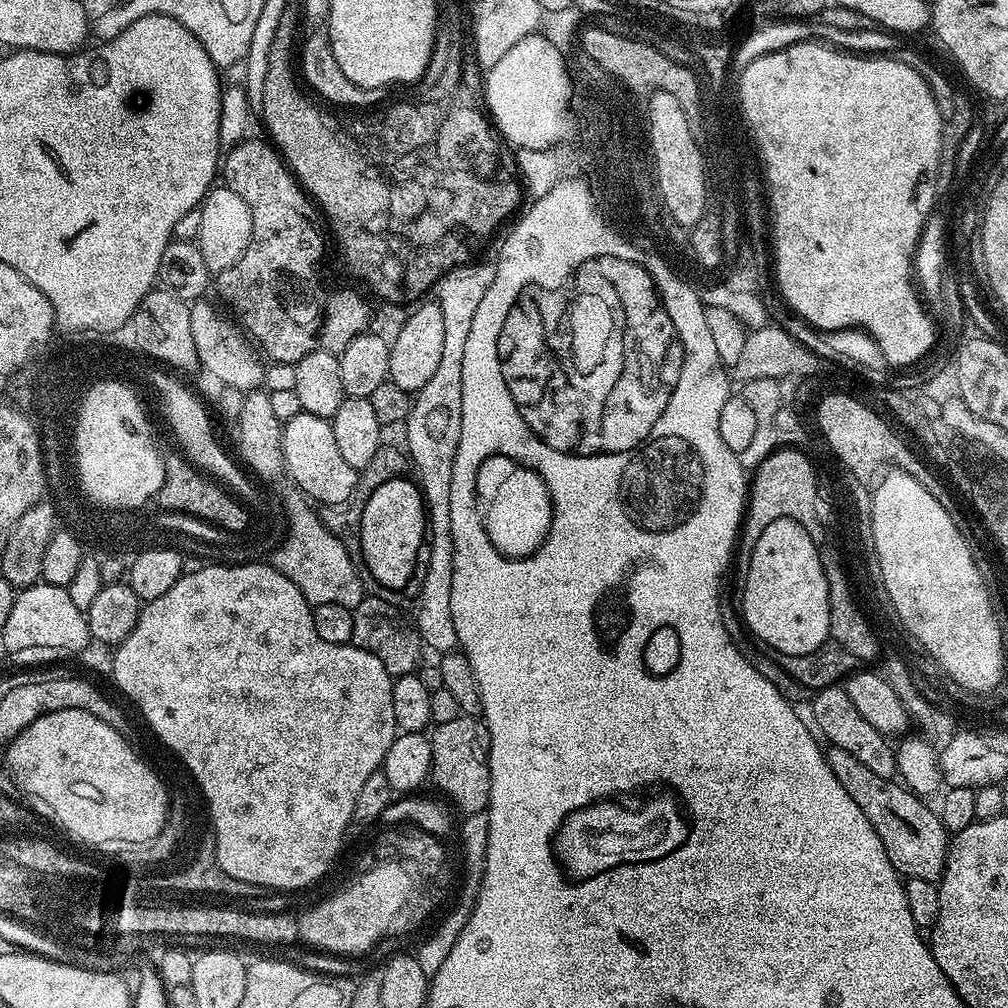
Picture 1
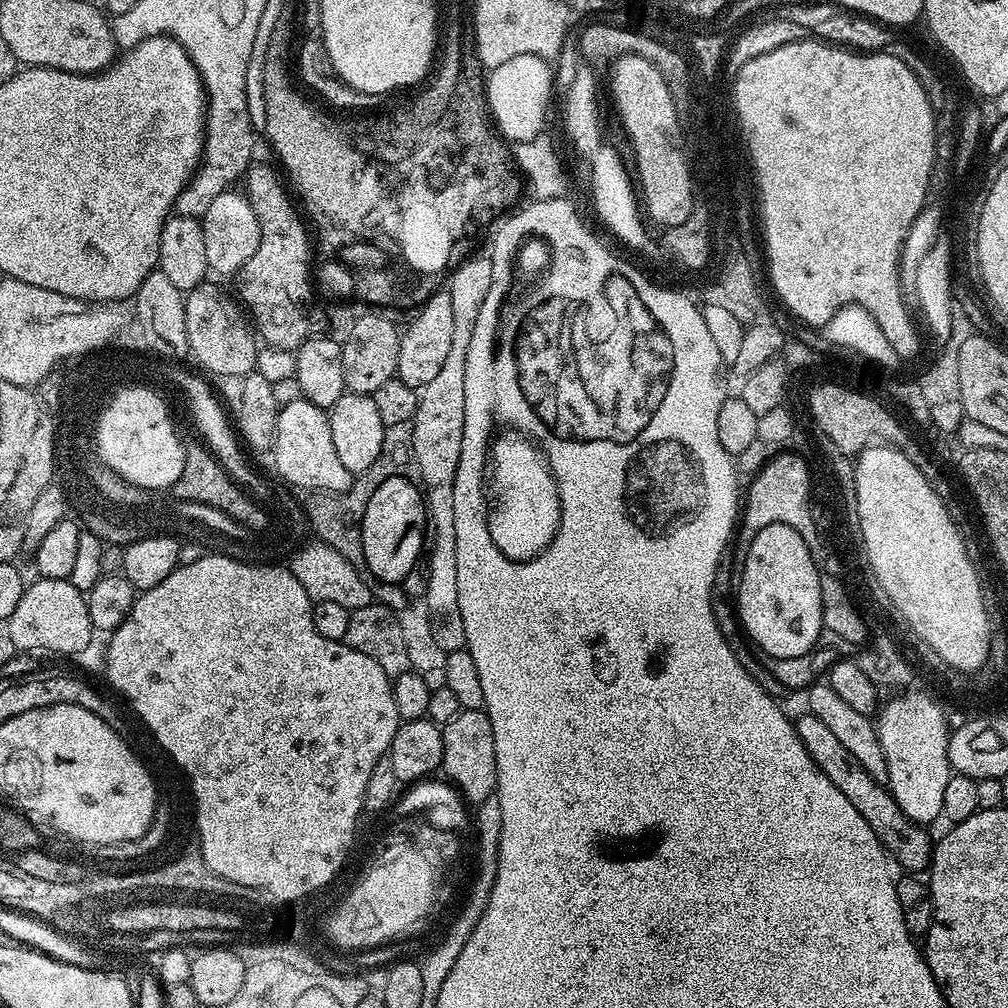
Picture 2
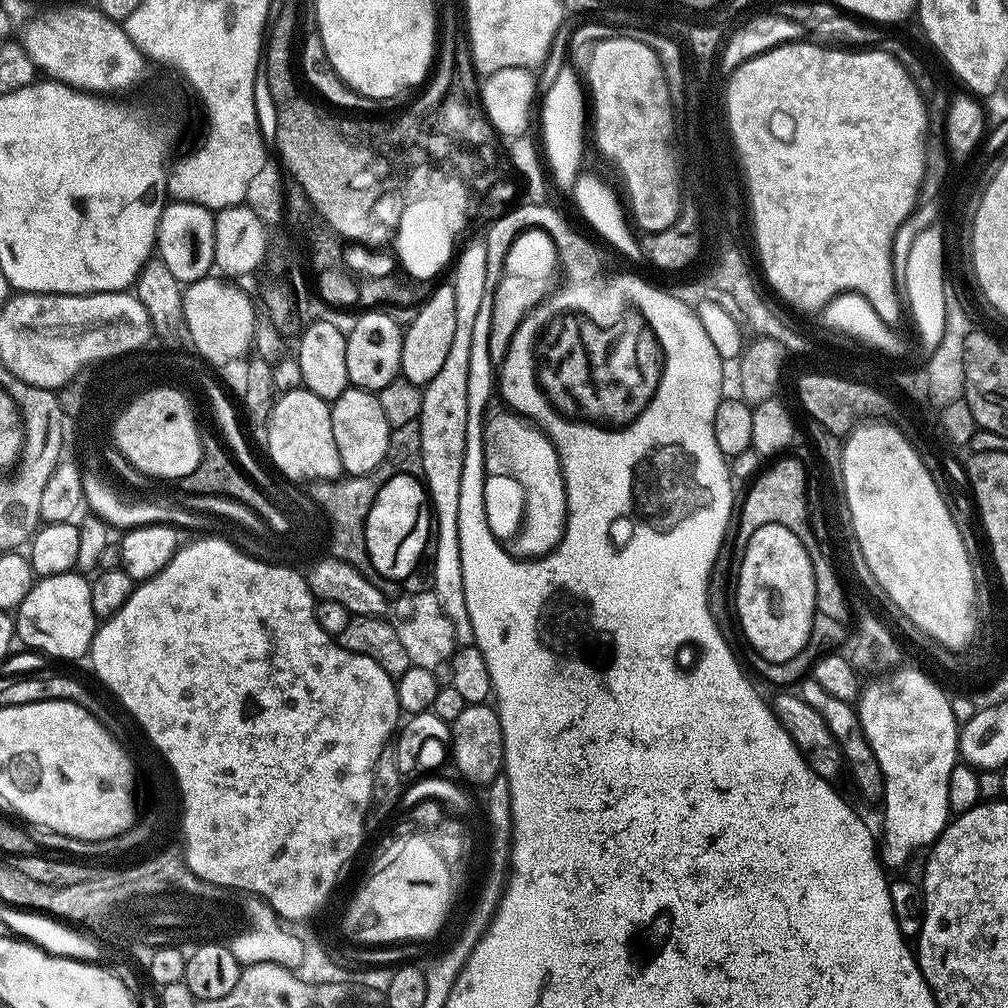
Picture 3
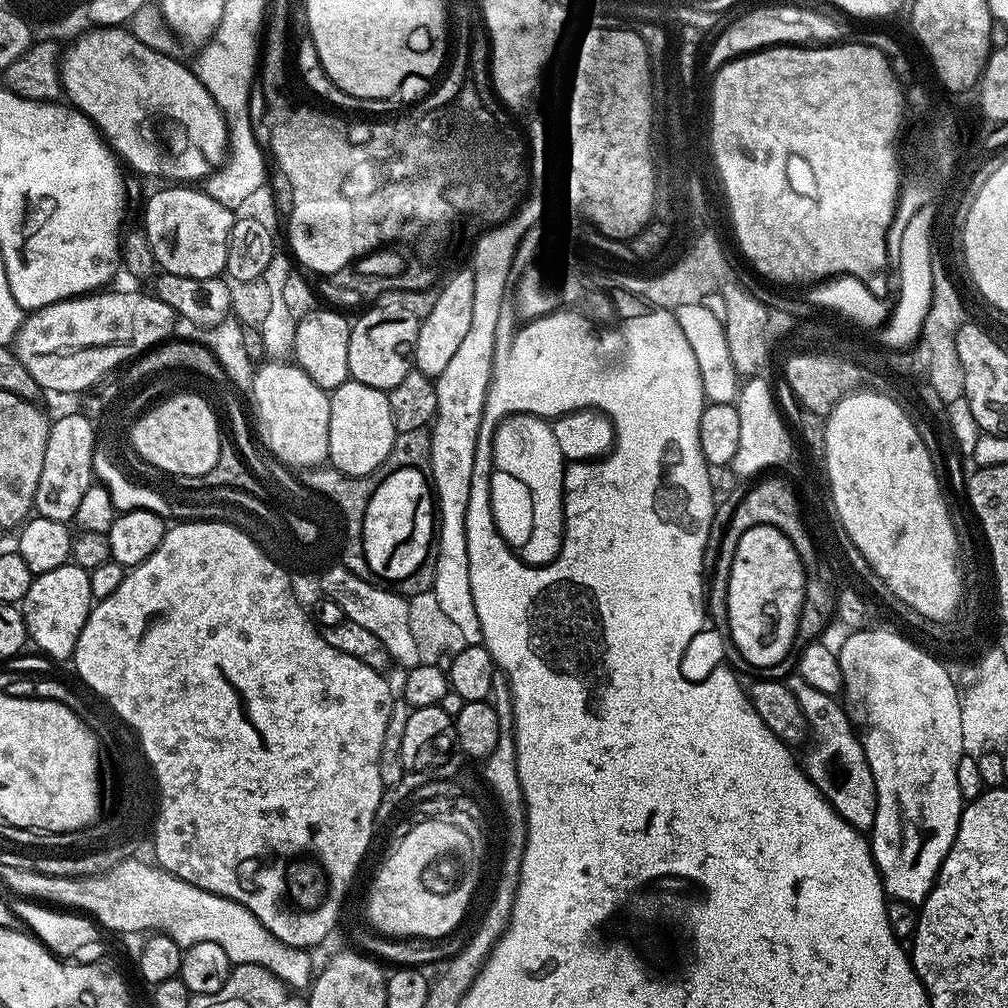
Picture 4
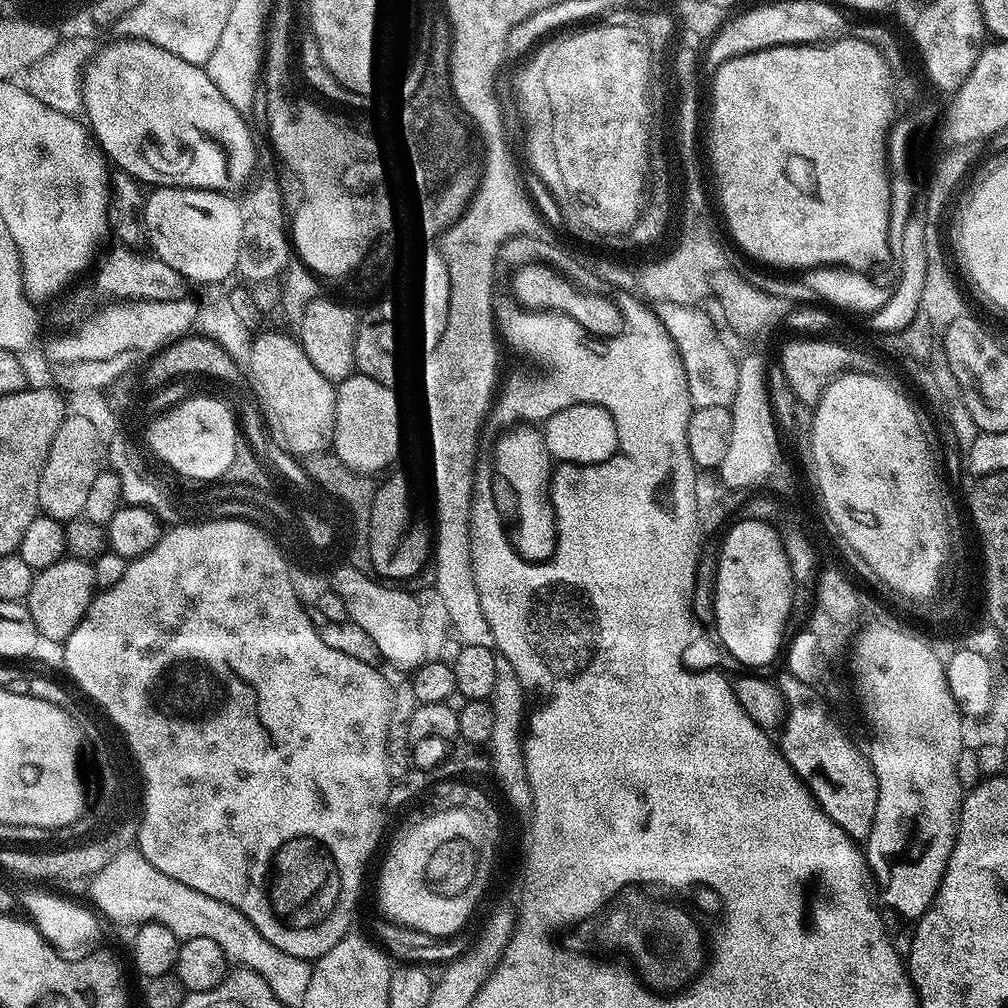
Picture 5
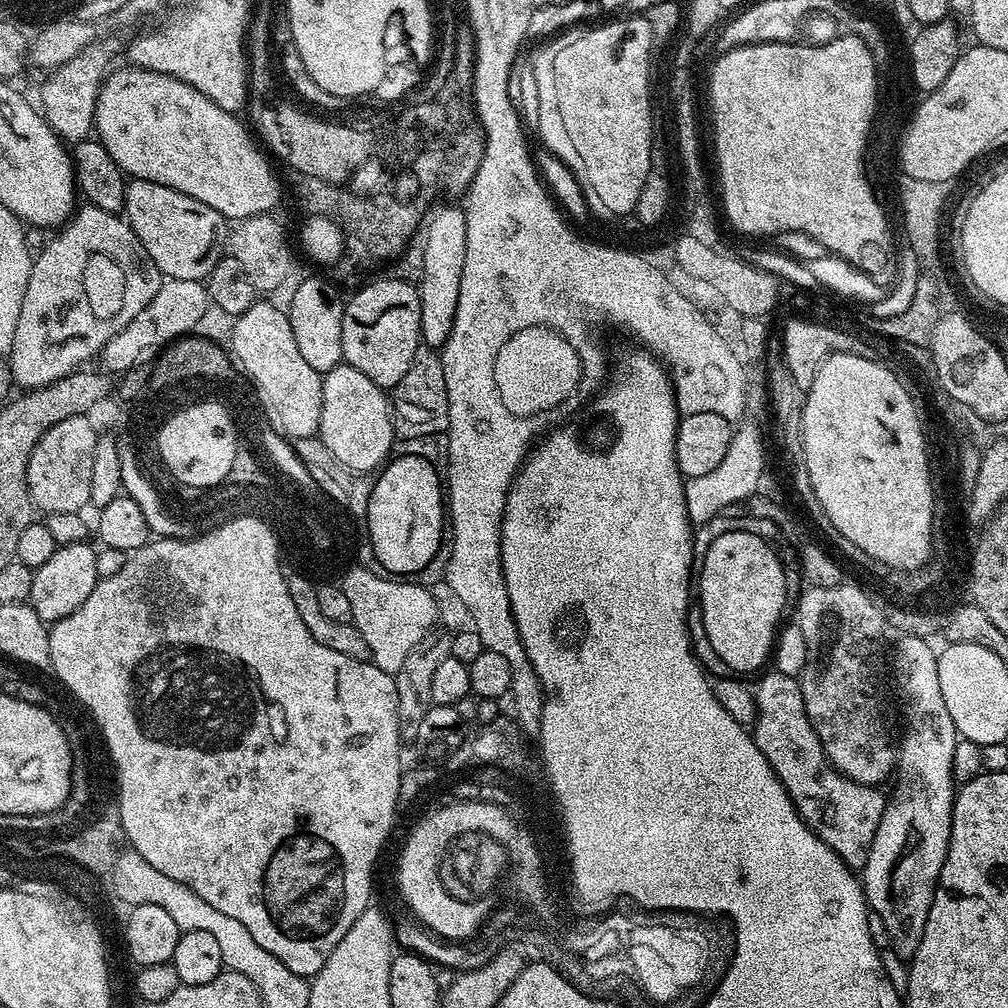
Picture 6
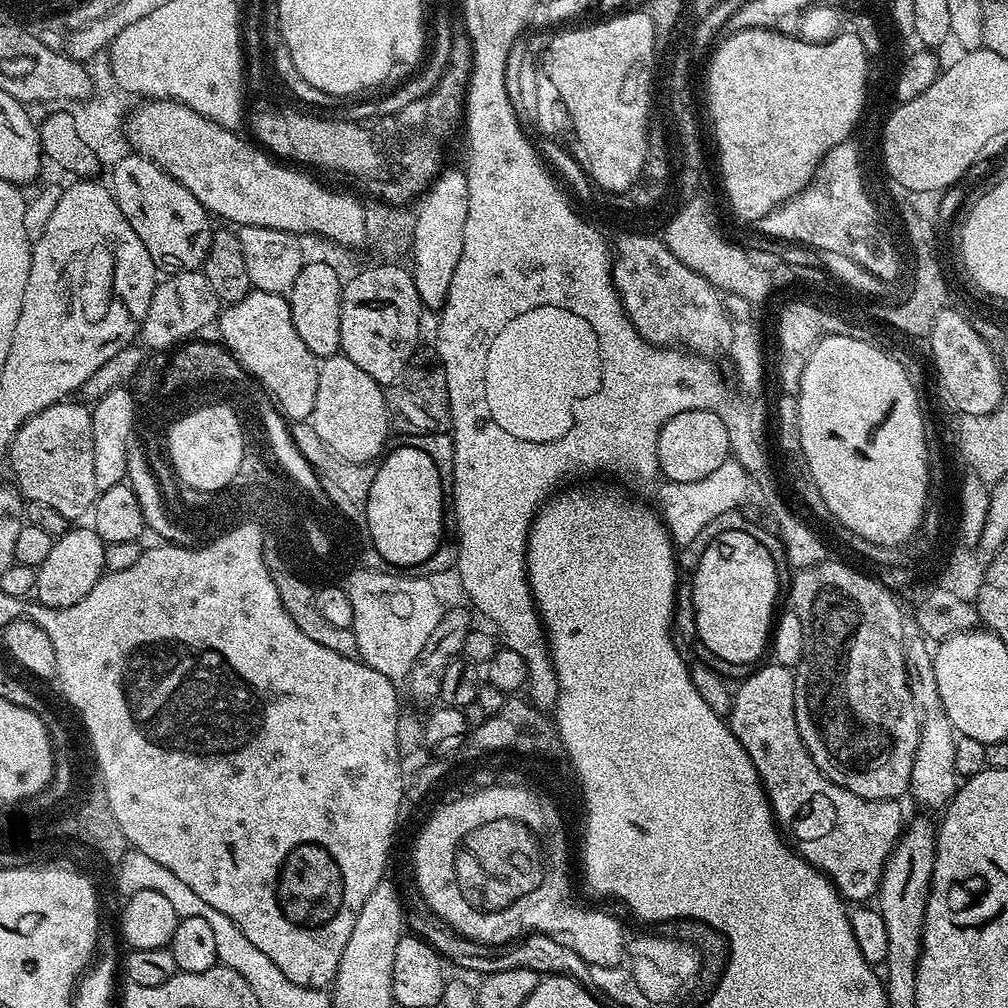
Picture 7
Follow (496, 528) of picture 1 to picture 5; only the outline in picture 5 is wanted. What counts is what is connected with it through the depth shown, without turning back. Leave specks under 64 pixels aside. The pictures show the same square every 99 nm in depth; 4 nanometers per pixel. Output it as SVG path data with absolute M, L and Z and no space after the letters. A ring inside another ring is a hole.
M529 425L514 426L507 429L496 442L494 464L497 472L508 476L510 486L516 494L520 506L526 514L524 526L526 534L516 534L514 543L517 552L524 560L532 563L551 560L556 553L557 536L556 510L550 493L554 478L551 454L544 441L543 433Z

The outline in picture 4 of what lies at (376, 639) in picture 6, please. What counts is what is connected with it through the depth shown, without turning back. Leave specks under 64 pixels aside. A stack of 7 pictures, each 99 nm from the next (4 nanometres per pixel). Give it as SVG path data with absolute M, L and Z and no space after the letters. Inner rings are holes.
M343 566L323 569L320 572L320 584L323 595L327 599L338 602L338 606L342 606L347 619L358 622L358 626L363 626L366 630L378 634L378 638L382 638L382 644L386 646L393 661L397 665L401 664L401 669L407 670L421 663L413 635L410 634L407 613L409 601L404 596L402 598L398 593L391 592L388 589L391 587L363 581L362 578L358 578L358 574L354 574L349 568Z

